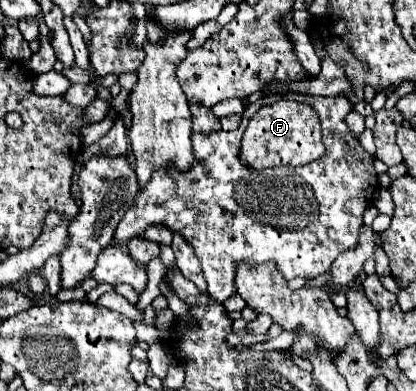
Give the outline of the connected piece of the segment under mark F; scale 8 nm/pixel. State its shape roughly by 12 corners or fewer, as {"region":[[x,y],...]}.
{"region":[[264,105],[242,135],[242,163],[306,165],[324,155],[318,113]]}

